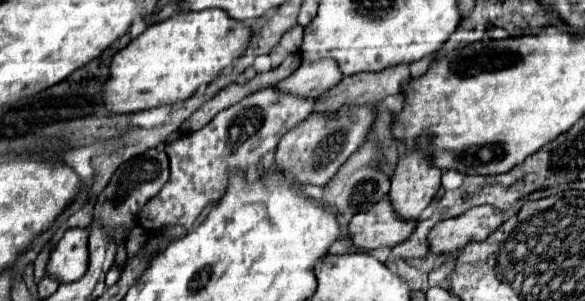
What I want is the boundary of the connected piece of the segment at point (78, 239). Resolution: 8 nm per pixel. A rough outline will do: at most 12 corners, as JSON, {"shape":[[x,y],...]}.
{"shape":[[69,228],[47,276],[75,282],[87,272],[89,228]]}

